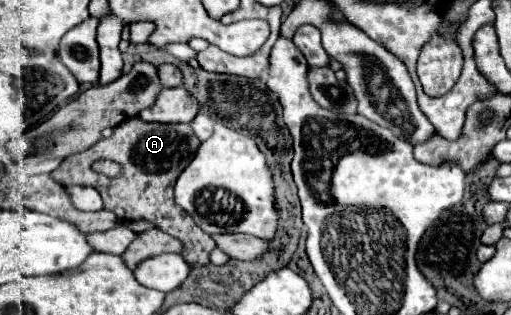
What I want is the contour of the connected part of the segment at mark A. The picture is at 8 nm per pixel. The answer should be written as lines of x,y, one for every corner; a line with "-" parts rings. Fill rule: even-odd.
133,117
133,119
123,121
123,125
117,125
113,137
101,139
91,149
75,155
75,157
67,157
55,171
51,171
51,179
61,185
95,187
105,201
105,209
117,213
117,217
121,221
147,219
147,221
155,223
155,227
177,237
179,241
183,241
183,245
185,245
183,257
187,261
191,261
191,265
195,265
195,267
207,265
209,255
217,245
211,235
203,233
203,229
199,229
195,225
195,221
191,221
191,217
187,213
183,213
183,209
179,205
175,205
173,189
171,189
175,185
179,173
195,157
199,145
201,145
201,141
193,133
191,125
147,123
139,117
-
97,159
111,159
111,161
119,163
123,167
123,175
117,179
109,179
105,175
95,173
91,169
91,165

